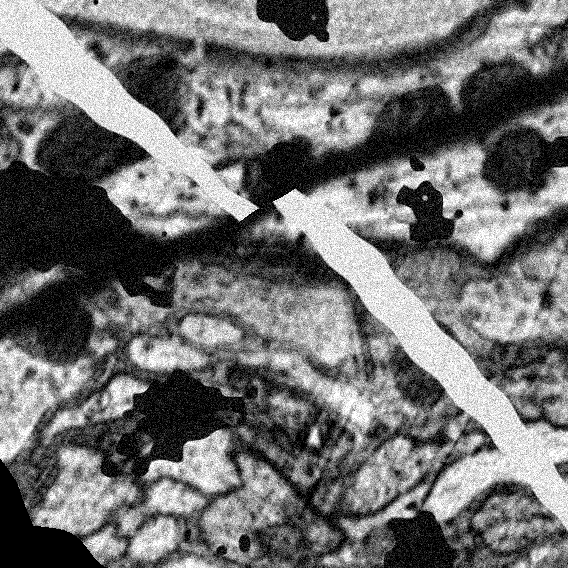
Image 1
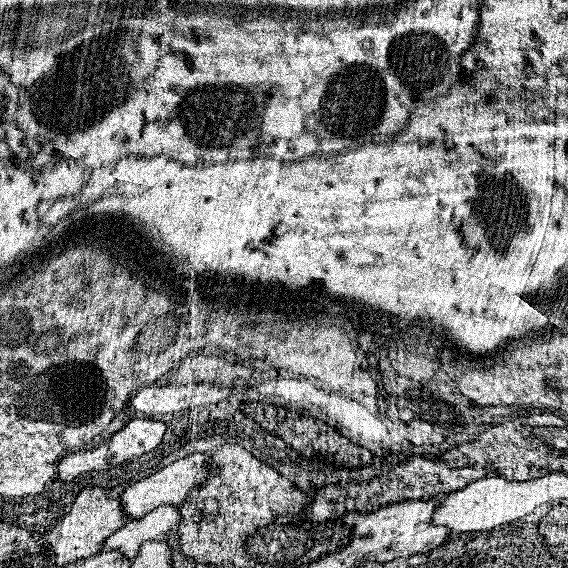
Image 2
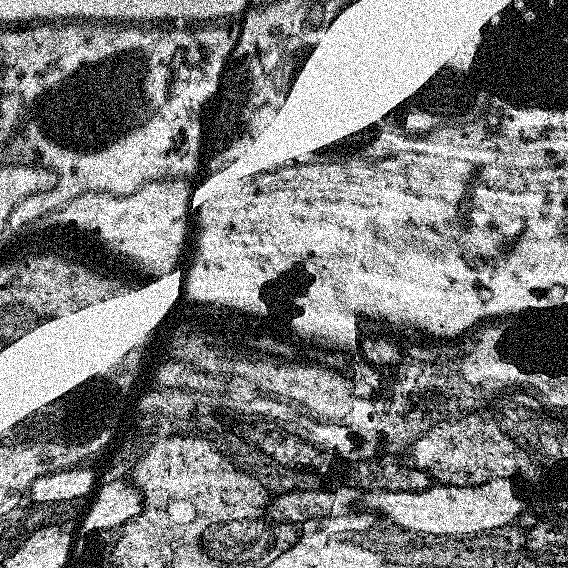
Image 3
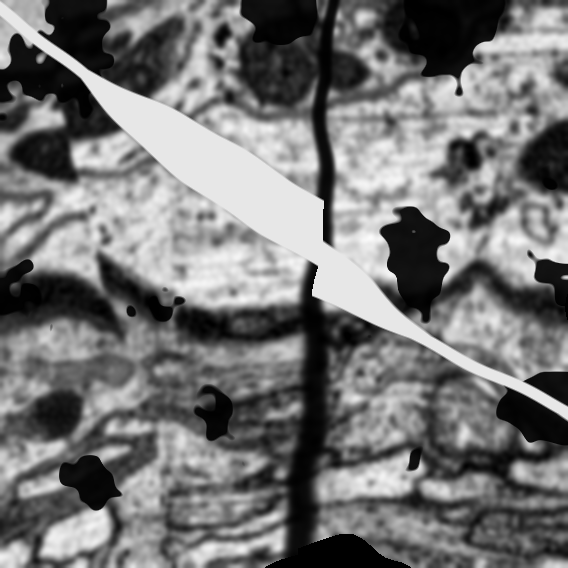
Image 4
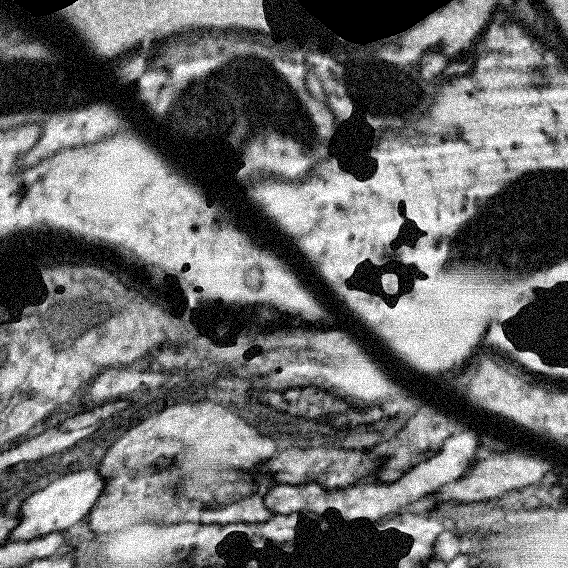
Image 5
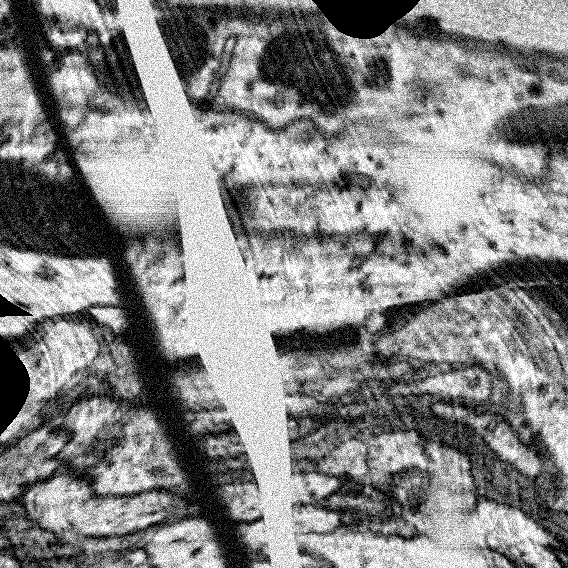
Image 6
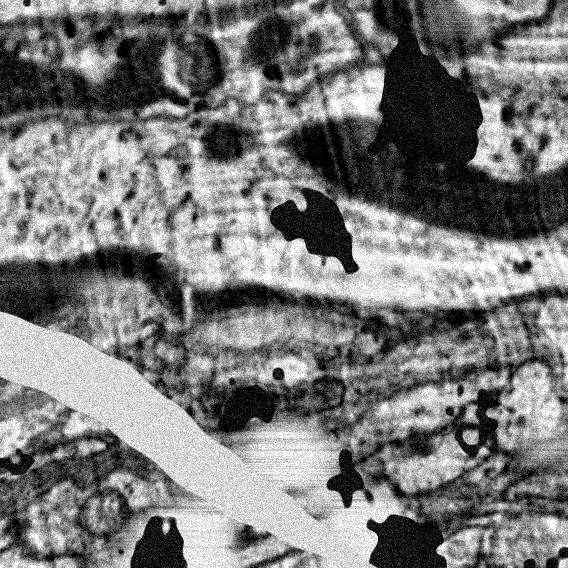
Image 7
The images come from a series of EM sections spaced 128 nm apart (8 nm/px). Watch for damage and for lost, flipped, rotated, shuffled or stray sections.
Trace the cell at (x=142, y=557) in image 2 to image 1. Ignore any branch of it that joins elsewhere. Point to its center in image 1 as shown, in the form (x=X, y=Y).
(x=158, y=536)

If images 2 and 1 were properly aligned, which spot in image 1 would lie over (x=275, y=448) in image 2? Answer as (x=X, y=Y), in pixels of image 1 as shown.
(x=260, y=431)

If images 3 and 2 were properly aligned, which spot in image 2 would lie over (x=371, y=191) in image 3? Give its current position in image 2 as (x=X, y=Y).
(x=391, y=167)

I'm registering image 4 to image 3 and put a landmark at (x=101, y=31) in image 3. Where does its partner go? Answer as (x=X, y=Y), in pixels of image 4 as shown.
(x=144, y=7)

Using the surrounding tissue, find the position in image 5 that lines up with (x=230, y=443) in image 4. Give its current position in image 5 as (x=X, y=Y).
(x=269, y=423)

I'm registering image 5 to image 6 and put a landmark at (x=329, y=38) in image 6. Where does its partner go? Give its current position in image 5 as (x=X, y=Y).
(x=208, y=57)

